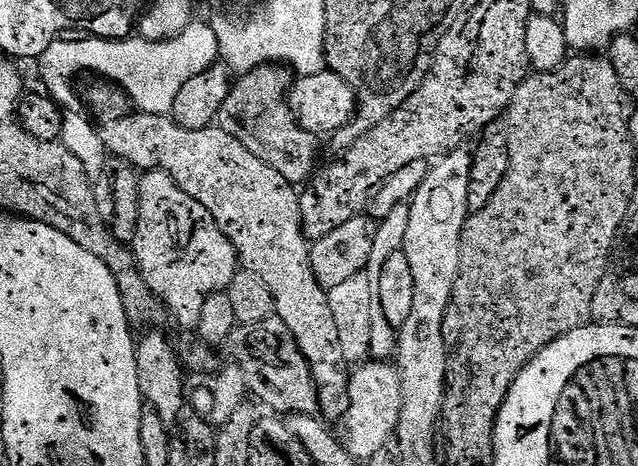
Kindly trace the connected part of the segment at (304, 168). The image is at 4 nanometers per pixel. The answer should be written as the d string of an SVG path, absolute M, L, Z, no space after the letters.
M268 64L257 66L247 74L234 79L229 96L219 109L217 125L229 132L253 156L265 160L269 168L277 168L285 180L293 184L303 184L316 173L315 161L319 158L320 135L306 130L295 118L289 101L289 91L293 85L293 74L286 65Z

